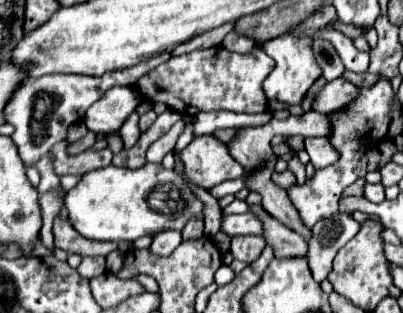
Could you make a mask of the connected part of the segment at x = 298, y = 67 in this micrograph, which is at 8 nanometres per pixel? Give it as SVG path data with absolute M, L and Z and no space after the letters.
M285 33L285 35L279 35L271 41L265 41L261 43L261 49L271 57L275 59L275 69L271 71L271 75L265 79L265 95L269 99L279 99L279 101L285 101L285 103L301 103L303 95L307 93L307 89L311 87L311 83L321 75L321 69L313 57L313 45L315 37L313 35L305 35L305 37L297 37L297 35L291 35L291 33Z

